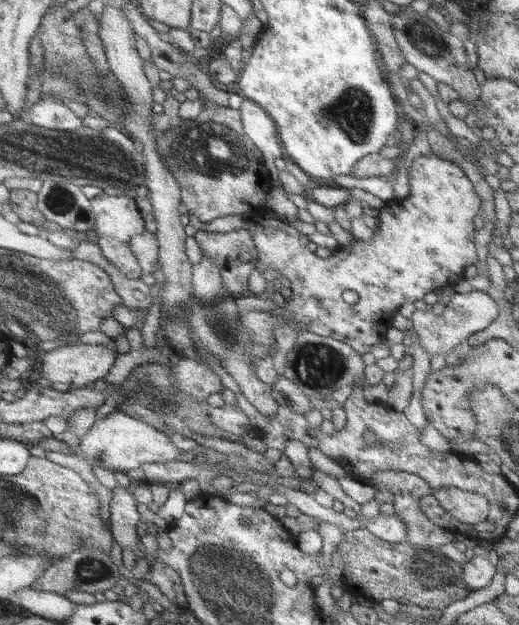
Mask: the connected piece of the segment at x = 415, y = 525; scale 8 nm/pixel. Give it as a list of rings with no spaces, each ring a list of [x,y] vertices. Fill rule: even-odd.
[[[379,471],[379,473],[377,473],[377,479],[373,480],[372,483],[374,482],[377,482],[377,484],[383,484],[383,486],[387,486],[387,488],[393,490],[396,513],[403,516],[407,527],[409,527],[408,540],[411,543],[423,548],[440,548],[440,546],[446,545],[447,543],[457,541],[456,533],[451,532],[446,528],[435,526],[435,524],[431,522],[431,518],[423,512],[421,499],[428,494],[433,495],[435,493],[433,492],[433,487],[431,487],[423,477],[405,471]]]

